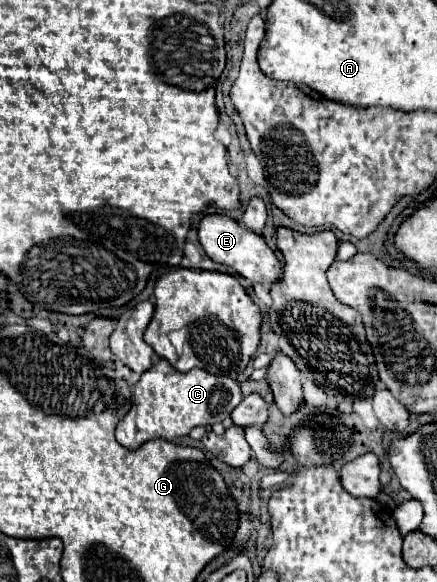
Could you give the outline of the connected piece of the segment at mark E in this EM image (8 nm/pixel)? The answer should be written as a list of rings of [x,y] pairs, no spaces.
[[[222,213],[204,215],[198,225],[198,239],[212,261],[232,267],[236,273],[244,275],[250,281],[274,283],[282,277],[282,263],[276,257],[276,253],[266,245],[264,237],[256,235],[254,231],[246,231],[246,227],[242,227],[238,221],[234,221],[228,215]]]

